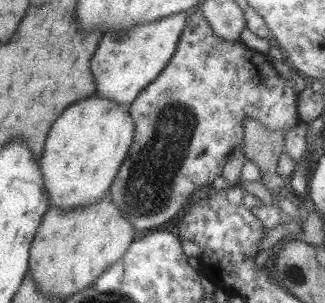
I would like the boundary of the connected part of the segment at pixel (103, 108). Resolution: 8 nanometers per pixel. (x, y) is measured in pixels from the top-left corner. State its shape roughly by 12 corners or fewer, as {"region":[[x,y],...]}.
{"region":[[92,95],[49,128],[48,206],[95,204],[133,140],[127,108]]}

